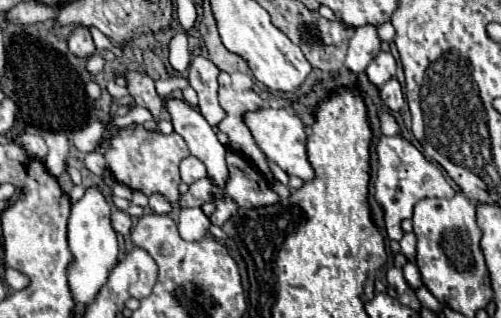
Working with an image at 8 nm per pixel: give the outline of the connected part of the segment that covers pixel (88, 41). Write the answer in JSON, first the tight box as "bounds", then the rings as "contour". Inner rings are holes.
{"bounds":[69,27,95,59],"contour":[[[87,27],[73,29],[73,35],[69,37],[69,51],[79,59],[87,59],[95,53],[95,43],[93,43]]]}

